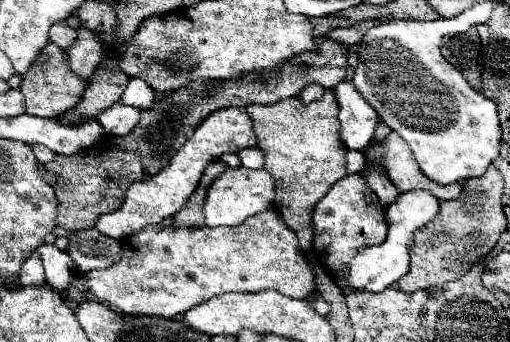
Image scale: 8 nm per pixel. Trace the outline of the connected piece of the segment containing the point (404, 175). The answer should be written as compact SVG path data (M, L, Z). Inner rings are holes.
M390 132L382 142L370 144L364 156L370 164L378 164L386 172L388 180L398 188L398 192L422 188L434 194L438 200L452 200L460 196L460 190L462 190L460 184L444 186L444 184L430 182L422 174L422 170L418 170L418 164L408 144L396 132Z

